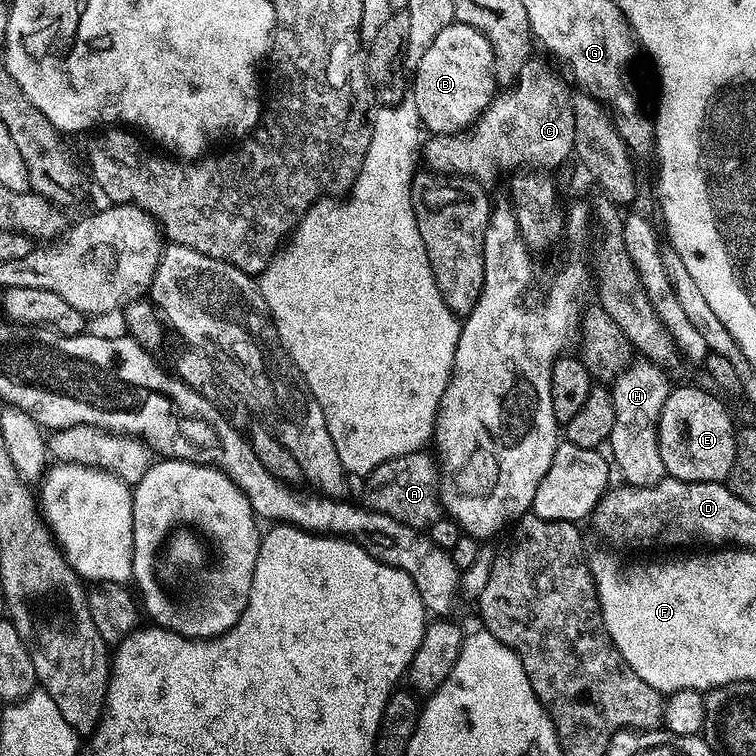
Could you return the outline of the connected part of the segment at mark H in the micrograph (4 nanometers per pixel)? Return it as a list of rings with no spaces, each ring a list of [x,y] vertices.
[[[638,362],[610,385],[616,425],[607,447],[612,448],[611,459],[614,464],[616,459],[616,464],[620,467],[620,476],[624,479],[621,481],[634,488],[652,488],[666,476],[660,453],[660,439],[656,433],[660,412],[670,391],[670,383],[664,376],[667,376],[665,369],[647,362]]]

